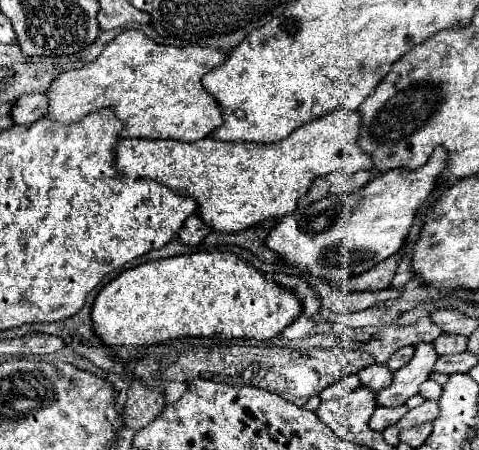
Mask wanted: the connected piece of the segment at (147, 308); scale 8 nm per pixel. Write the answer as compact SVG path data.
M197 251L169 259L149 261L123 271L101 289L93 305L93 327L103 343L115 349L119 359L129 361L141 355L141 347L177 337L219 337L219 339L271 339L303 313L303 301L287 287L269 281L251 263L221 251Z

